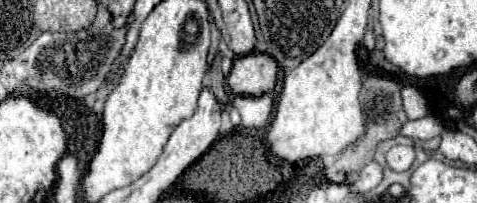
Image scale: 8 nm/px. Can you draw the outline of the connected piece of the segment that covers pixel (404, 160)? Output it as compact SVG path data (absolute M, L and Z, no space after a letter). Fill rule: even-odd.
M399 144L399 146L393 146L389 152L387 152L387 166L395 172L403 172L403 170L409 170L411 164L415 160L415 148L413 144Z

